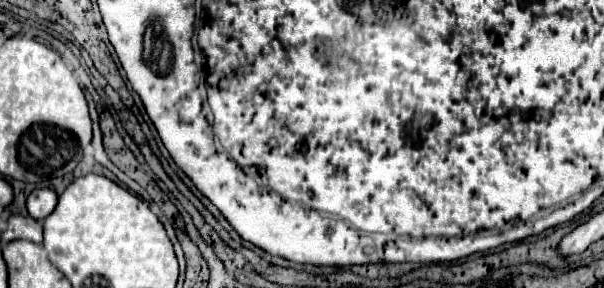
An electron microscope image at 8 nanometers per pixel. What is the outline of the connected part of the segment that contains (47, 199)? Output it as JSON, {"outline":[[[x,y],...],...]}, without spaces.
{"outline":[[[38,188],[28,196],[28,214],[34,220],[44,220],[56,208],[56,192],[52,188]]]}

